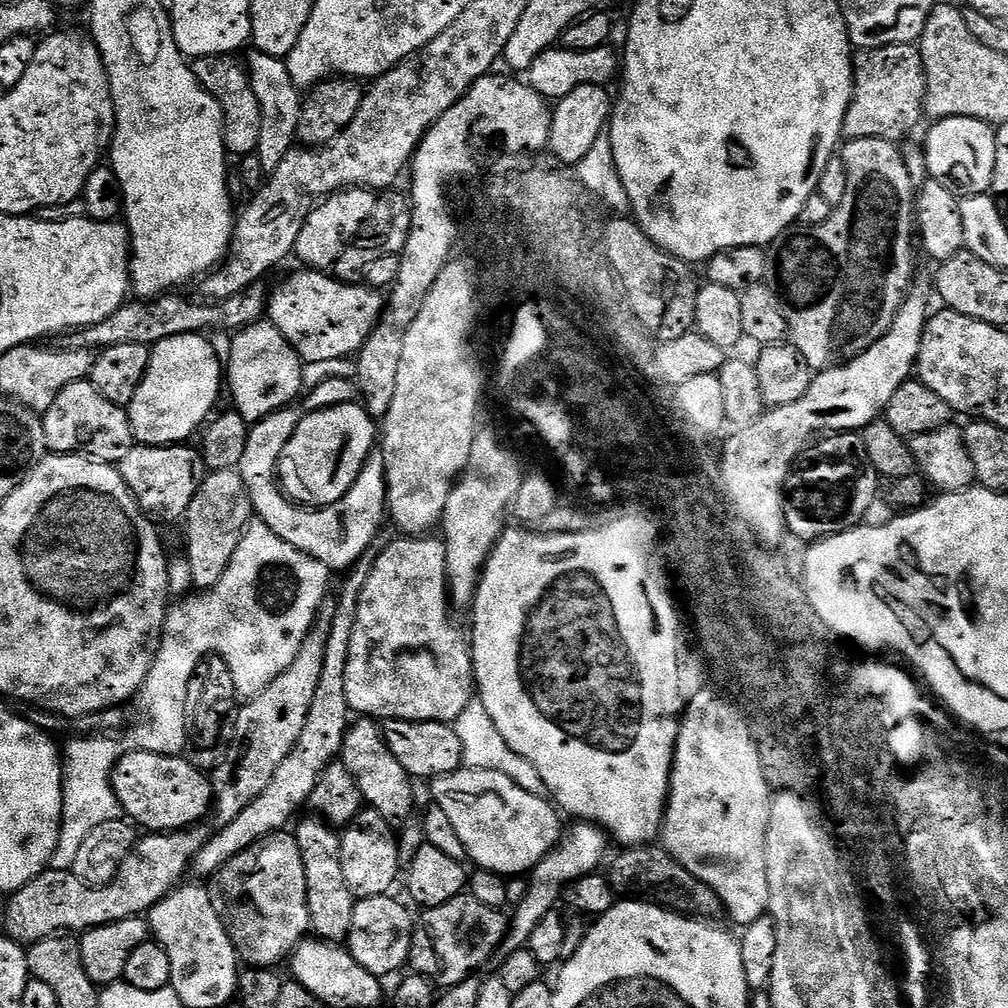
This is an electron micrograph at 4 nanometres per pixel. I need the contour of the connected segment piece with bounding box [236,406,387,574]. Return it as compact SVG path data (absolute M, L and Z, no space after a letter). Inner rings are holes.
M289 406L255 421L249 427L246 445L236 471L246 486L253 513L258 520L284 542L322 562L330 572L342 574L375 543L373 540L382 526L382 520L386 518L385 454L382 450L374 450L368 455L354 486L338 502L315 509L294 505L281 492L278 471L281 452L293 436L302 416L301 409Z

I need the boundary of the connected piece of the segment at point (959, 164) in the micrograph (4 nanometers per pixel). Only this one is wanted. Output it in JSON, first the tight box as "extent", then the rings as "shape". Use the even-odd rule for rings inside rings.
{"extent":[922,116,996,198],"shape":[[[955,116],[935,121],[931,127],[922,143],[929,177],[942,182],[961,198],[985,195],[991,189],[996,165],[996,134],[993,125],[985,120]]]}

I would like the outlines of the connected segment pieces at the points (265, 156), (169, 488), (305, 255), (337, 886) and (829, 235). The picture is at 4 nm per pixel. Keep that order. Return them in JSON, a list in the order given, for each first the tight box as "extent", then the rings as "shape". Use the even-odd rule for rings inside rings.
[{"extent":[242,46,302,174],"shape":[[[252,46],[243,53],[242,63],[248,70],[250,86],[254,90],[254,98],[258,98],[258,106],[260,107],[260,133],[254,154],[262,162],[265,173],[270,174],[276,169],[278,162],[282,162],[282,158],[286,158],[286,154],[294,146],[302,92],[296,87],[294,80],[290,78],[287,59],[271,56]]]},{"extent":[119,444,204,525],"shape":[[[136,444],[119,462],[120,473],[144,515],[161,525],[183,521],[194,494],[204,481],[204,457],[199,451],[179,444]]]},{"extent":[295,186,377,270],"shape":[[[367,186],[345,188],[343,192],[334,192],[331,196],[320,201],[312,209],[302,230],[298,234],[295,259],[300,259],[301,265],[312,270],[328,270],[338,262],[339,255],[346,250],[359,234],[360,229],[370,217],[377,200],[377,193]]]},{"extent":[295,819,357,942],"shape":[[[301,819],[295,825],[296,845],[302,854],[302,866],[306,866],[306,906],[311,931],[321,940],[329,942],[347,941],[350,922],[354,918],[357,899],[350,894],[346,878],[342,875],[340,861],[341,833],[333,825],[319,819]]]},{"extent":[766,138,918,373],"shape":[[[858,138],[857,140],[848,140],[839,149],[838,157],[845,164],[848,177],[846,178],[846,192],[842,197],[842,202],[840,205],[833,207],[830,218],[826,218],[826,222],[822,222],[822,226],[801,227],[800,232],[796,232],[797,230],[784,232],[778,238],[774,238],[766,248],[768,253],[767,279],[770,281],[776,295],[780,298],[784,317],[788,323],[787,339],[790,341],[791,347],[795,348],[802,359],[807,362],[813,373],[824,372],[828,368],[836,368],[840,364],[846,364],[854,359],[859,352],[865,352],[870,346],[874,346],[874,342],[878,342],[878,338],[882,338],[890,330],[890,326],[894,322],[894,318],[898,314],[909,288],[914,283],[914,277],[917,275],[915,272],[918,244],[914,239],[914,233],[916,232],[916,192],[910,178],[910,170],[906,170],[903,151],[891,140]]]}]

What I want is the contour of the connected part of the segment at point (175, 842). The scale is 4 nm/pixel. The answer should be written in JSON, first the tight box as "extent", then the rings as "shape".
{"extent":[3,822,213,946],"shape":[[[201,822],[178,832],[144,834],[129,852],[123,853],[118,870],[108,884],[87,884],[70,870],[46,870],[7,897],[3,931],[17,944],[31,946],[48,936],[83,934],[91,928],[122,922],[131,916],[143,917],[157,902],[171,894],[185,879],[184,875],[189,875],[193,858],[206,842],[210,842],[213,831],[213,825]]]}

